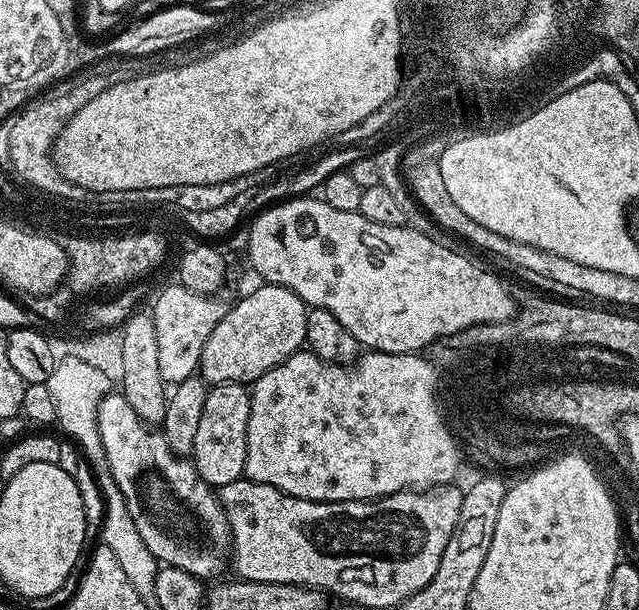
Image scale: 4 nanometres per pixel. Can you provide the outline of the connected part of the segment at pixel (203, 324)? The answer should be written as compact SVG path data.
M174 284L154 300L151 313L155 320L155 340L159 342L159 372L167 384L182 382L198 373L203 344L207 344L211 332L215 332L215 324L223 320L227 309L226 303L219 299L208 294L196 294L186 286Z

